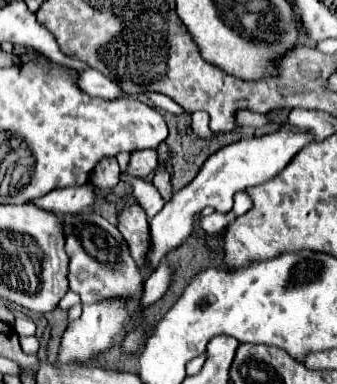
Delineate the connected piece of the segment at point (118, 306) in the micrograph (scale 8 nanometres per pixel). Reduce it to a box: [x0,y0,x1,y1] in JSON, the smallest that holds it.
[58,298,128,364]

